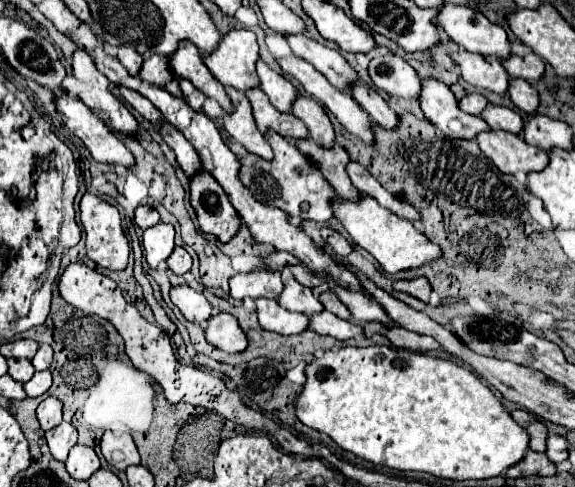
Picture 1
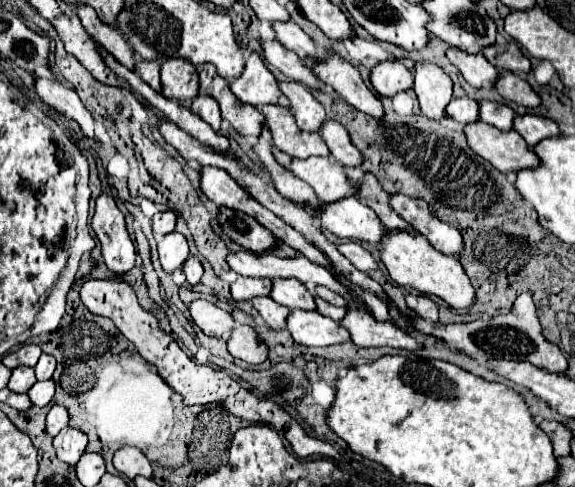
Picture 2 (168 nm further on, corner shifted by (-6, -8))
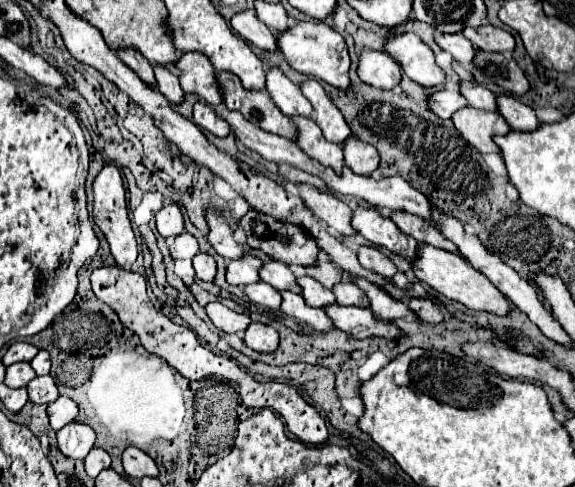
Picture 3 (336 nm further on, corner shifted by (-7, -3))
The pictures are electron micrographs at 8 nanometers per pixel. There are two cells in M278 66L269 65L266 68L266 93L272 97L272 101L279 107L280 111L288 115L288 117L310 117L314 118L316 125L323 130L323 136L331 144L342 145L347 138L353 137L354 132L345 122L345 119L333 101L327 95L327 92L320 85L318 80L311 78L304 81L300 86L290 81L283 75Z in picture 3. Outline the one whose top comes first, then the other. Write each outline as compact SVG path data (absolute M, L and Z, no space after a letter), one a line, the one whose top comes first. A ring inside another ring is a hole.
M269 65L266 68L266 93L272 97L272 101L280 111L288 117L314 116L311 102L303 95L300 86L290 81L283 75L278 66Z
M311 78L300 85L303 95L311 102L314 109L314 121L323 130L323 136L331 144L342 145L347 138L353 137L354 132L327 92L318 80Z

